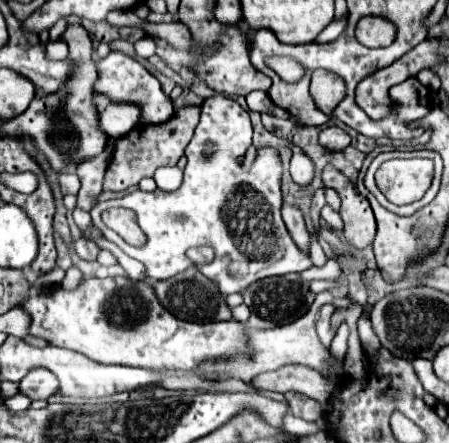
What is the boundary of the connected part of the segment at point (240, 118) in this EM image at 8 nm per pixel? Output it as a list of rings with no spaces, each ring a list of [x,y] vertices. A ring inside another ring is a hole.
[[[222,94],[206,98],[200,124],[186,148],[188,164],[184,168],[182,186],[176,192],[136,190],[120,200],[102,202],[90,210],[92,222],[96,222],[102,234],[112,242],[112,232],[104,226],[102,212],[110,206],[130,208],[136,214],[138,226],[148,236],[148,242],[142,248],[130,244],[118,244],[118,248],[130,258],[140,260],[152,280],[168,280],[184,272],[190,266],[186,256],[188,248],[214,248],[214,260],[208,266],[200,266],[200,272],[218,284],[222,296],[244,292],[250,284],[268,276],[310,268],[312,260],[298,252],[280,216],[282,166],[278,152],[274,148],[260,148],[250,170],[244,170],[236,162],[236,156],[244,155],[252,144],[252,138],[249,113],[236,100]],[[178,216],[186,216],[186,220],[180,222]]]

